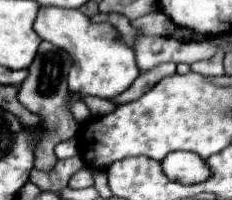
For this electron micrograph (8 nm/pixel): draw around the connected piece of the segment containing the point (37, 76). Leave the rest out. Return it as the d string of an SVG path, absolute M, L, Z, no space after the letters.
M43 41L37 51L37 57L29 65L29 77L21 83L19 93L17 93L17 99L23 107L27 107L31 113L37 113L43 117L45 133L35 145L35 169L41 169L41 171L51 171L55 167L55 163L57 163L57 157L53 153L55 145L61 141L73 139L79 129L79 123L75 121L75 117L69 111L69 103L79 101L81 97L69 93L67 73L69 73L69 55L61 49L55 49L51 43Z

